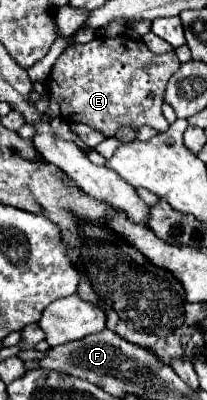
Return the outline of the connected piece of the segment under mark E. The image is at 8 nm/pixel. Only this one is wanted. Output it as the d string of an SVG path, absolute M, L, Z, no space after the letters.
M129 35L95 37L85 45L69 47L55 61L47 85L67 123L85 123L107 137L113 137L125 125L149 125L161 133L169 127L161 115L165 85L179 67L175 51L155 55L143 41L133 41Z

